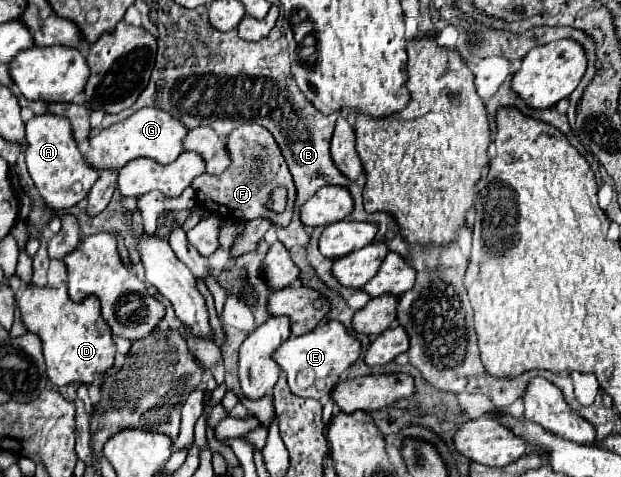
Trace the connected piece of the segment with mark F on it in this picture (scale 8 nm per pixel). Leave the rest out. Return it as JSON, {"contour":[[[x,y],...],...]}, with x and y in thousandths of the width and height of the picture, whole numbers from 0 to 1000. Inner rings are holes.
{"contour":[[[399,256],[383,264],[364,298],[364,310],[370,314],[370,331],[374,344],[364,356],[364,365],[354,365],[351,373],[338,369],[338,365],[325,365],[309,382],[309,394],[316,398],[316,419],[325,436],[332,436],[335,444],[348,444],[361,457],[386,457],[386,461],[409,461],[409,457],[432,457],[448,474],[464,474],[473,449],[473,423],[477,423],[477,390],[470,377],[470,365],[457,340],[457,327],[441,294],[441,285],[419,260],[412,256]],[[409,327],[422,331],[425,356],[419,365],[409,361],[412,344],[409,344]],[[444,390],[457,390],[464,398],[464,428],[461,440],[454,449],[438,444],[428,436],[428,423],[435,419],[435,407]]]}

